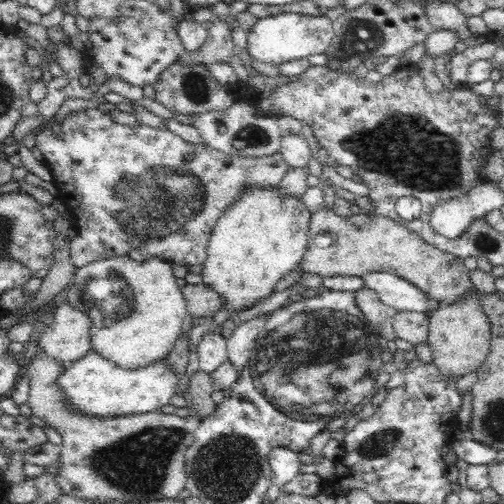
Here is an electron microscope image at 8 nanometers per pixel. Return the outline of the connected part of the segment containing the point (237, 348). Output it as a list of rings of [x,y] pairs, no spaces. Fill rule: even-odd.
[[[269,312],[248,320],[245,324],[238,324],[238,327],[232,332],[227,340],[227,353],[237,370],[240,370],[244,364],[249,364],[258,336],[266,330],[273,314],[274,312]]]

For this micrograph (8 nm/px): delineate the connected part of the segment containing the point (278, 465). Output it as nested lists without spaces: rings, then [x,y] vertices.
[[[276,447],[269,452],[269,463],[272,471],[272,484],[270,488],[267,488],[265,495],[270,502],[274,501],[274,498],[278,498],[278,495],[282,492],[283,486],[288,486],[288,482],[295,482],[295,477],[300,472],[300,458],[299,453],[294,452],[288,448]]]

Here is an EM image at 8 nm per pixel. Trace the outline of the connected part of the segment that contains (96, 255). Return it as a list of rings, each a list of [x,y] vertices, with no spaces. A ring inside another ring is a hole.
[[[97,107],[74,111],[63,120],[59,127],[61,128],[61,135],[52,133],[52,128],[45,129],[43,132],[40,131],[36,136],[35,145],[38,150],[41,150],[46,166],[54,177],[58,201],[63,205],[69,206],[69,213],[75,218],[74,227],[79,230],[79,233],[75,239],[71,240],[70,257],[74,267],[77,268],[82,268],[86,264],[99,259],[128,255],[128,252],[132,249],[140,250],[145,257],[162,257],[172,261],[174,264],[188,265],[188,267],[203,265],[208,256],[208,244],[212,229],[218,218],[222,216],[222,212],[226,210],[226,206],[232,204],[234,200],[238,200],[238,196],[242,196],[242,192],[246,188],[254,186],[254,184],[263,184],[263,186],[266,186],[266,184],[279,184],[282,177],[291,169],[279,150],[276,150],[274,154],[266,154],[266,156],[230,156],[225,152],[212,148],[205,142],[200,144],[187,142],[167,128],[163,130],[140,122],[134,126],[116,123],[112,120],[109,113],[104,113],[98,110]]]

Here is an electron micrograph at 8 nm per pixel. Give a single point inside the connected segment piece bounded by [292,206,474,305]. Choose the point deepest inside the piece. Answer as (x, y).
(356, 245)

